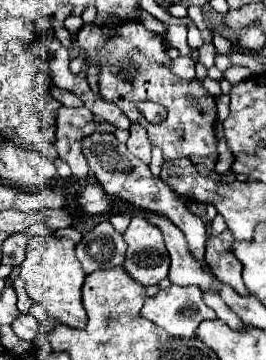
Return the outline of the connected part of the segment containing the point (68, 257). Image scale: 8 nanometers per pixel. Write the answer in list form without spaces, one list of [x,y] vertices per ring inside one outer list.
[[[33,236],[29,240],[27,258],[21,264],[21,274],[25,280],[25,290],[33,302],[45,306],[47,314],[61,324],[71,328],[85,328],[87,314],[81,304],[81,286],[85,280],[85,272],[75,258],[75,242],[67,238],[55,236]]]

